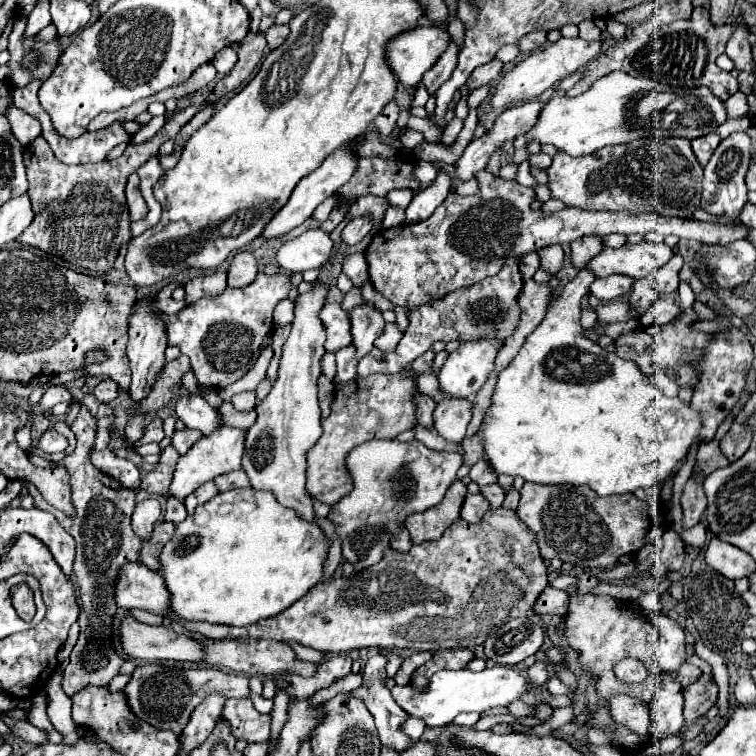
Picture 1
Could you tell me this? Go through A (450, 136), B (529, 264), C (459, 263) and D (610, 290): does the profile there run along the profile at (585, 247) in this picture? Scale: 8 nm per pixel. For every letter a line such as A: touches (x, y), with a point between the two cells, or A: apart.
A: apart
B: apart
C: touches (585, 235)
D: apart

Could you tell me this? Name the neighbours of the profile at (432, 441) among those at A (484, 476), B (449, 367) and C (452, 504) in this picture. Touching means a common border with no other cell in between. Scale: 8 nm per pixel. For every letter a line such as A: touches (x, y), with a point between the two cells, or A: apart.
A: apart
B: apart
C: apart

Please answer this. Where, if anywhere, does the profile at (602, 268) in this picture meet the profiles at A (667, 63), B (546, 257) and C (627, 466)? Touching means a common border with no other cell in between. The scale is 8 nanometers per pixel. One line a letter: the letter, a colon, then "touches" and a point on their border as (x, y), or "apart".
A: apart
B: apart
C: touches (590, 272)

